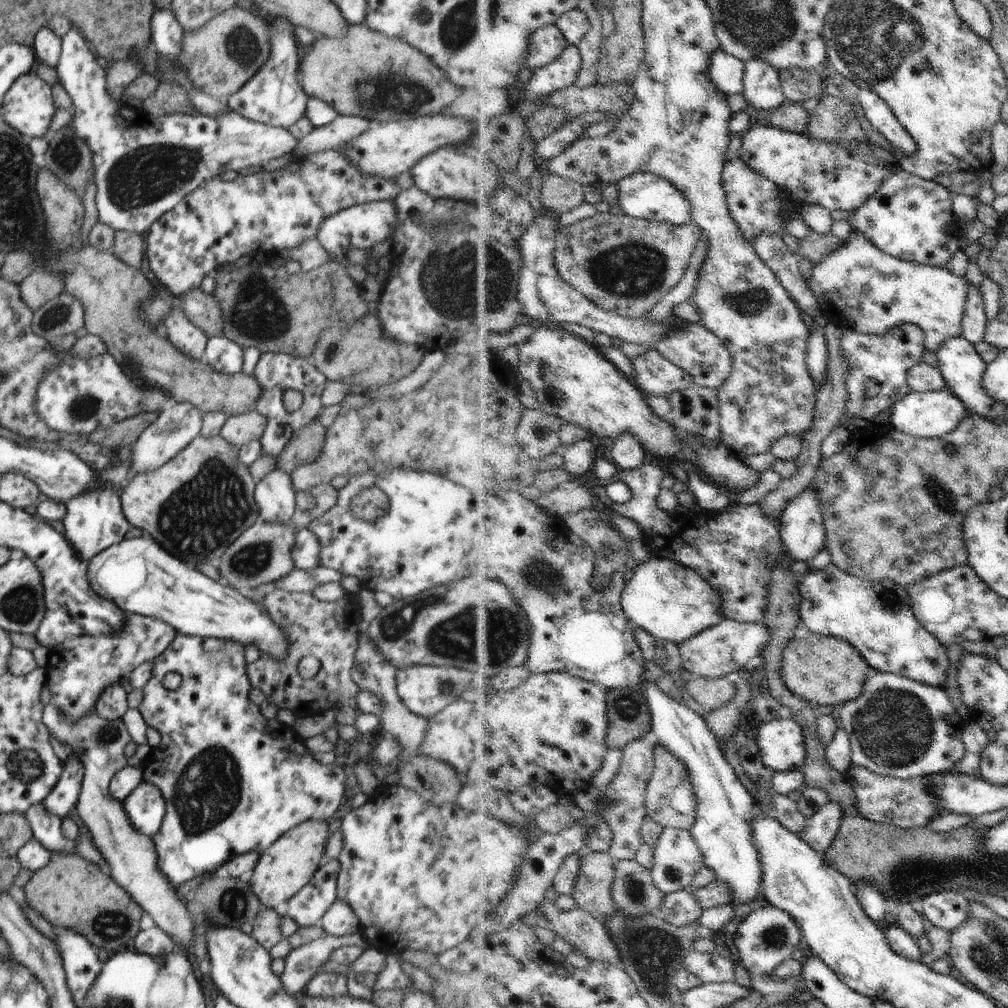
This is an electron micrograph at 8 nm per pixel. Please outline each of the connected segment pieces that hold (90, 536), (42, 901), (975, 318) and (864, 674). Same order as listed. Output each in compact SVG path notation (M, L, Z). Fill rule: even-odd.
M132 445L128 448L114 449L114 456L118 456L120 460L116 460L116 464L112 464L110 468L105 468L96 472L96 484L94 488L90 488L88 492L68 500L65 504L67 511L64 520L64 538L66 542L72 545L72 552L76 552L76 556L80 556L80 560L88 562L93 556L100 554L105 548L110 548L113 544L118 544L128 528L129 522L126 520L122 512L122 503L120 500L122 488L128 481L128 470L130 470L130 460L132 460Z
M51 853L48 864L35 871L24 888L25 901L34 912L46 918L52 926L80 932L90 944L100 949L118 953L140 932L143 908L116 884L111 875L100 872L97 866L88 865L77 854Z
M970 285L970 294L967 298L967 310L962 322L962 336L975 345L983 342L987 326L981 288Z
M812 633L806 639L795 638L784 654L786 684L798 696L820 705L838 706L862 698L872 666L851 641Z

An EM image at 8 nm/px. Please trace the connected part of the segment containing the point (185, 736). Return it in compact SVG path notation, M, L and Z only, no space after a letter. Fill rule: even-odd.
M177 633L174 640L168 645L168 648L162 654L153 658L154 668L148 684L144 686L144 699L139 708L140 714L147 726L155 728L160 736L160 746L151 748L148 756L142 761L144 772L144 781L155 784L162 793L165 800L165 810L160 830L156 832L152 840L155 844L156 854L158 856L158 868L160 872L170 880L170 884L176 887L184 882L194 881L213 875L217 868L232 860L234 856L246 854L246 852L258 852L260 855L284 834L290 828L298 826L304 820L322 820L327 821L340 806L344 798L344 784L346 782L346 772L341 766L335 763L325 765L320 763L313 754L304 746L302 738L292 728L292 726L280 723L276 718L268 719L260 712L260 707L250 701L249 692L251 682L247 674L247 662L244 660L244 646L234 640L222 640L222 638L200 638L192 635L183 635ZM168 672L177 672L182 676L180 686L176 690L164 688L162 679Z

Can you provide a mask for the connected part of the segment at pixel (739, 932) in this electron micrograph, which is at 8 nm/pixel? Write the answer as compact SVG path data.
M768 902L762 908L755 907L752 914L733 928L735 944L739 950L742 964L750 973L772 975L780 964L794 956L802 942L802 928L790 913Z

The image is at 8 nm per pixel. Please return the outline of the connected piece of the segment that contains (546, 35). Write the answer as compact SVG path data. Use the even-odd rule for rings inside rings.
M550 24L540 28L532 36L532 48L528 56L527 66L533 72L547 67L554 60L558 60L570 48L571 42L558 24Z

